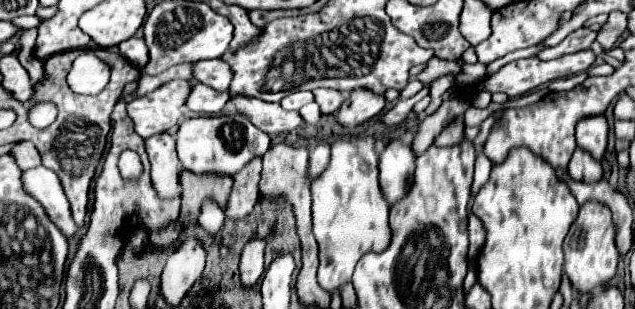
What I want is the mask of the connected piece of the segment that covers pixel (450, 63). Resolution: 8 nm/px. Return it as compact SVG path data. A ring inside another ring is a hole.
M433 56L425 64L425 70L421 74L417 74L417 80L423 86L429 86L433 80L437 80L441 76L447 76L447 74L451 74L455 78L457 74L461 74L461 66L463 66L463 60L443 60L443 58Z

